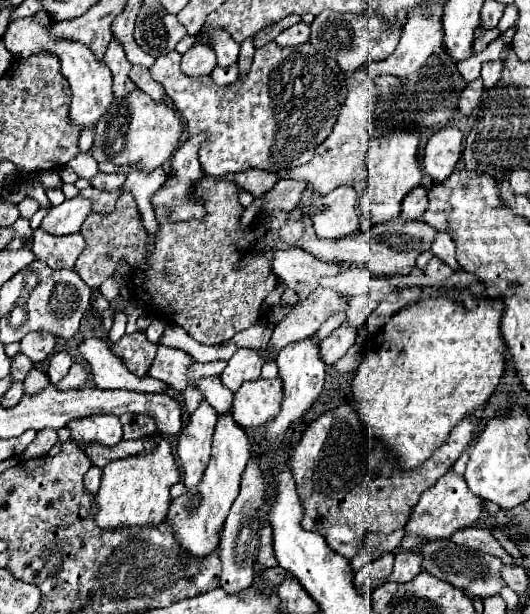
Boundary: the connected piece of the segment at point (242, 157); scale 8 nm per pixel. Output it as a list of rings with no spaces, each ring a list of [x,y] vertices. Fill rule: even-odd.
[[[270,42],[262,48],[256,48],[252,68],[248,70],[248,74],[240,76],[236,82],[228,86],[214,84],[210,76],[196,76],[196,78],[186,76],[180,70],[180,54],[176,50],[160,56],[150,66],[150,74],[156,82],[162,84],[166,94],[176,104],[176,110],[184,116],[186,137],[198,134],[202,130],[210,134],[200,148],[202,170],[210,176],[226,176],[250,168],[260,168],[278,174],[280,170],[292,170],[300,164],[310,162],[314,150],[324,142],[326,136],[330,136],[338,112],[342,108],[342,102],[346,100],[348,94],[346,76],[336,66],[334,58],[318,54],[308,42],[288,48]]]

